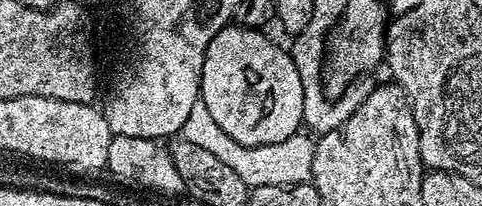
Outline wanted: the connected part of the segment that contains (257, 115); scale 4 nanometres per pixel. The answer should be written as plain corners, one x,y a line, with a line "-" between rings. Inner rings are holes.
234,23
218,27
203,58
200,103
207,106
211,118
215,118
215,126
219,126
223,134
248,148
283,142
298,135
303,124
303,84
299,82
293,57
286,49
284,52
279,45
272,44
265,34
261,30
240,28

